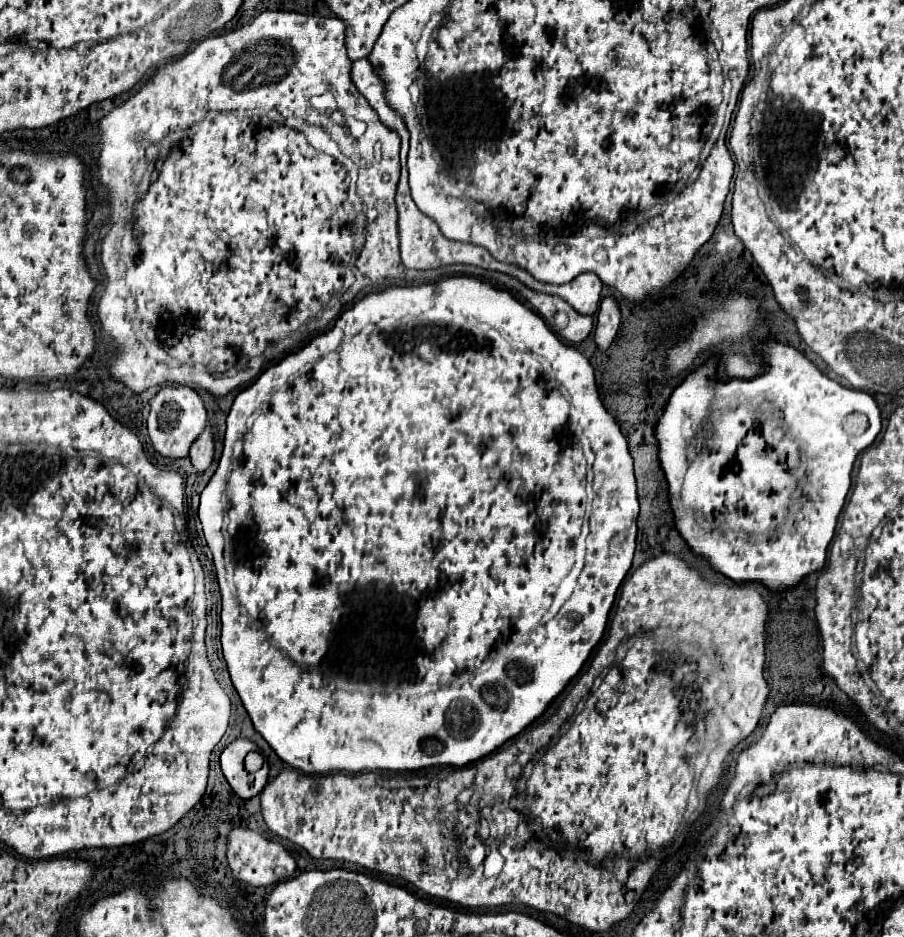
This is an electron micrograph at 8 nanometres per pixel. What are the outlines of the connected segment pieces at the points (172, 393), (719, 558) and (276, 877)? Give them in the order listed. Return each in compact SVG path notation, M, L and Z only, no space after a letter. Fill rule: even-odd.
M167 384L163 386L155 398L151 400L151 412L147 418L147 430L151 436L153 448L167 458L183 458L189 454L189 446L193 440L203 432L207 424L207 410L191 386L181 386L181 384Z
M769 342L765 356L769 370L757 380L733 380L729 384L717 384L717 360L709 360L705 366L689 374L673 390L665 412L657 422L657 440L661 468L667 476L669 494L673 498L677 528L693 552L705 556L713 570L721 572L733 582L757 580L771 590L785 590L799 584L805 574L817 572L825 566L827 546L835 534L837 516L851 486L853 462L857 454L871 446L881 432L881 416L871 394L845 388L827 378L799 350L779 342ZM745 382L747 388L741 388L739 384ZM717 410L721 410L721 414L711 420ZM851 412L863 412L869 418L869 428L859 436L843 432L843 418ZM799 484L805 492L803 502L801 508L791 508L795 500L793 492ZM727 528L733 530L731 538L727 538Z
M235 826L227 836L227 864L237 880L243 880L251 886L271 886L291 878L295 872L295 860L281 844L273 844L245 826Z

